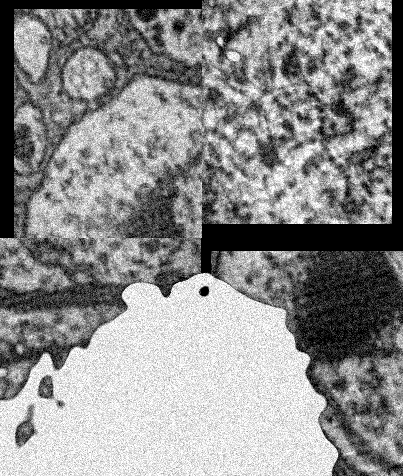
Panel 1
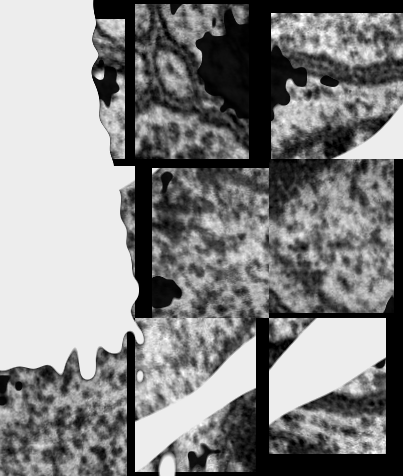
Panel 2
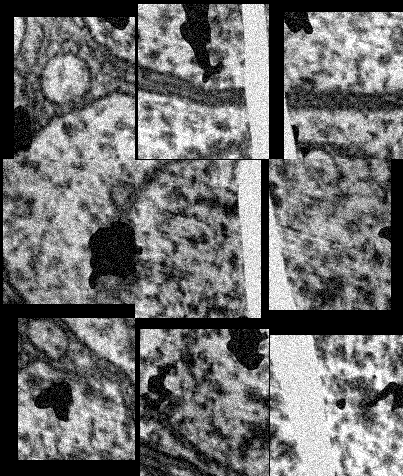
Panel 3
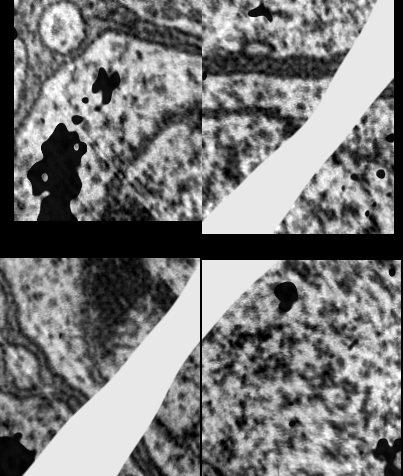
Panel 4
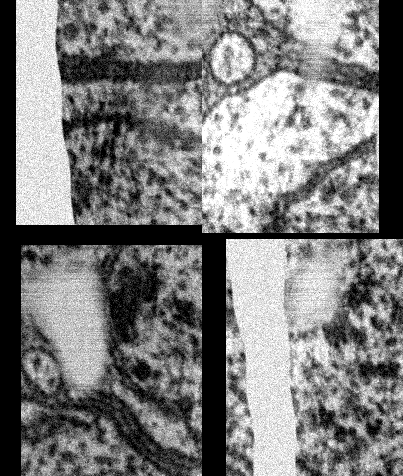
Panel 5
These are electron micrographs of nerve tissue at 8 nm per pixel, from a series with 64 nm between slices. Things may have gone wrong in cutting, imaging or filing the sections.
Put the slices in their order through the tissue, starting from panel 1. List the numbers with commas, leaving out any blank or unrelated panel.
1, 2, 4, 5, 3

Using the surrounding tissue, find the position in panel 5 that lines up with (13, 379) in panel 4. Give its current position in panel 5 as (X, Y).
(33, 392)

